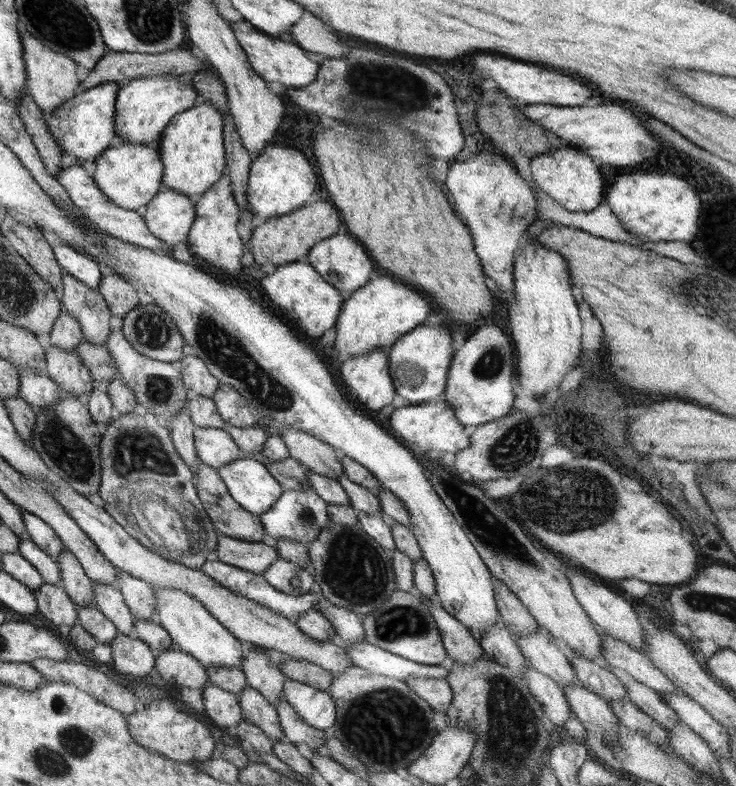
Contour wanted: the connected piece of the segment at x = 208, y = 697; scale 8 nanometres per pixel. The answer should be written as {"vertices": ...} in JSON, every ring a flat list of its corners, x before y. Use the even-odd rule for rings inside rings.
{"vertices":[[211,683,207,684,202,692,206,716,216,726,236,725,243,719,237,695]]}

